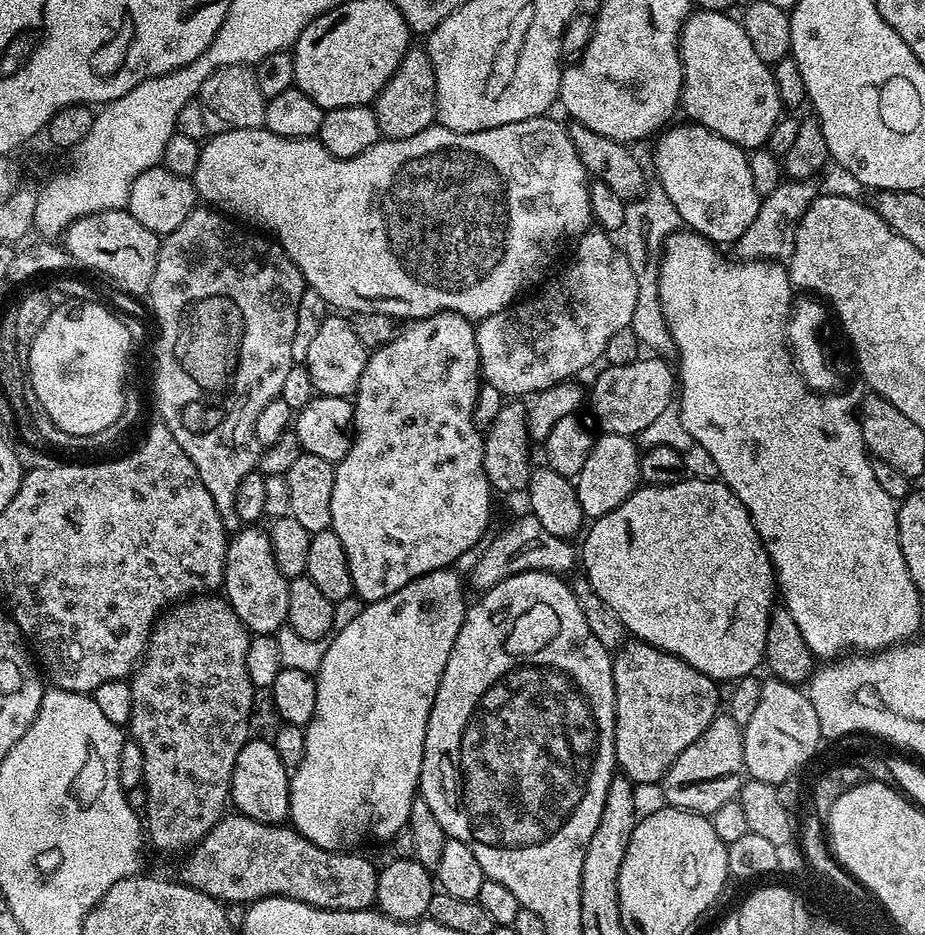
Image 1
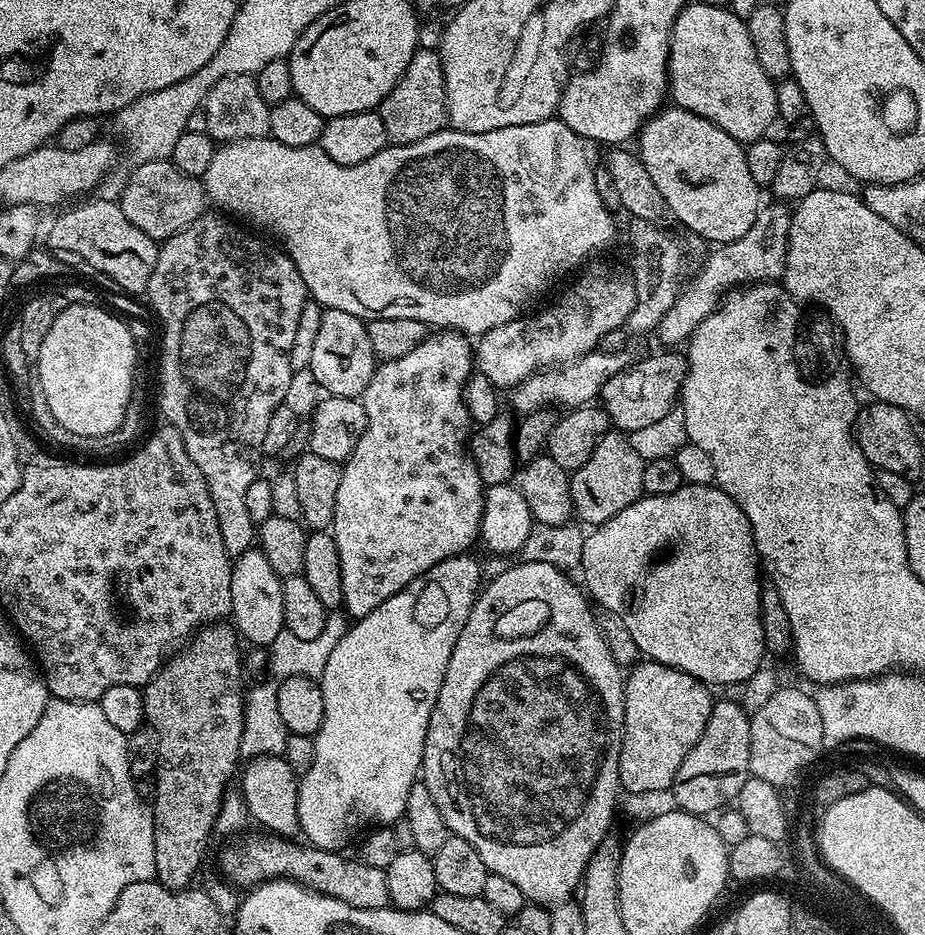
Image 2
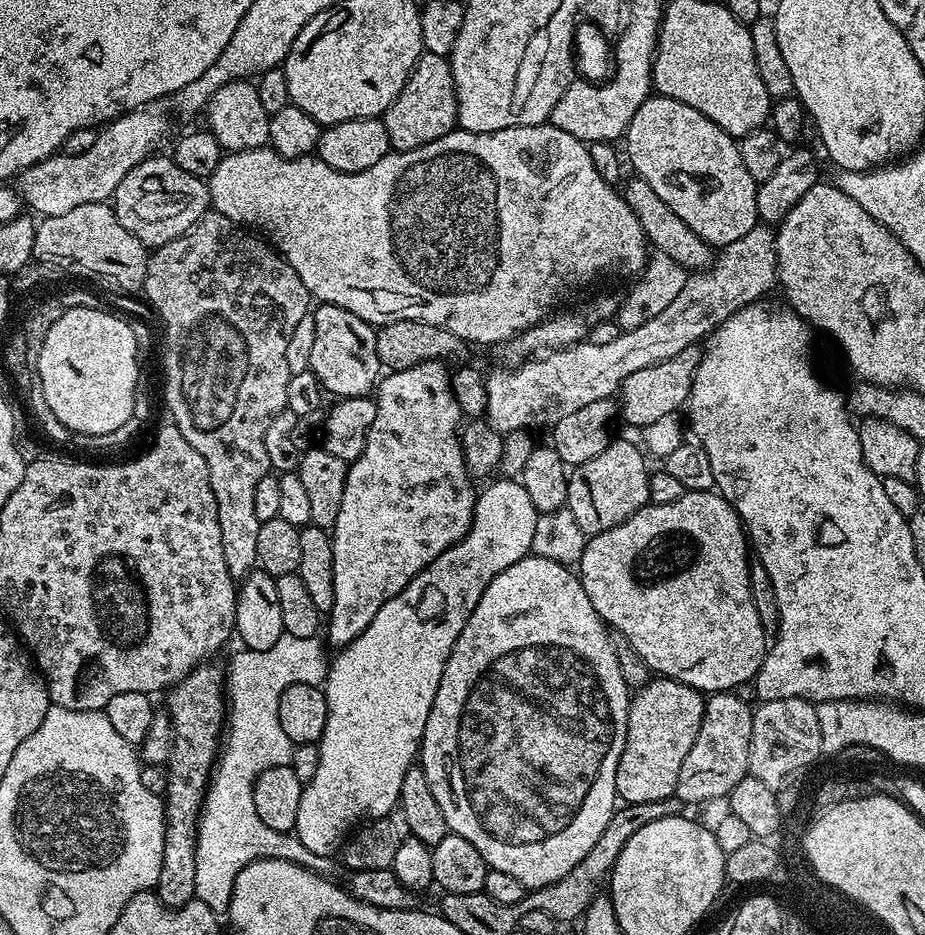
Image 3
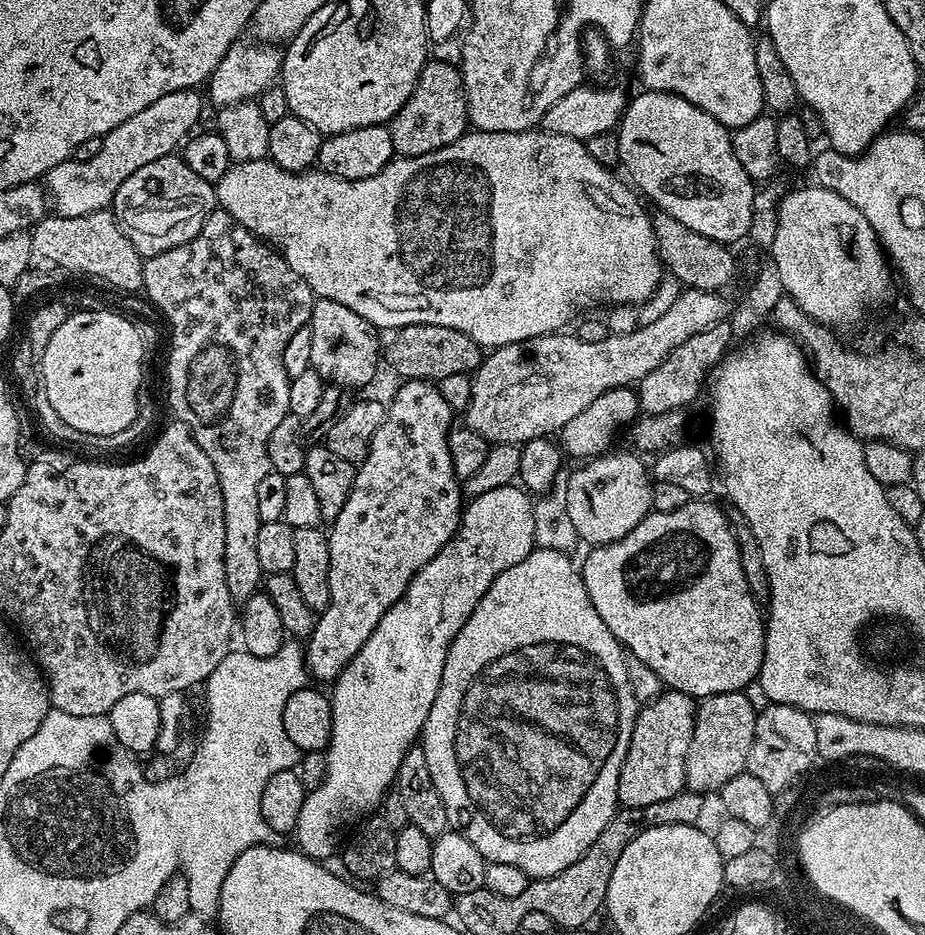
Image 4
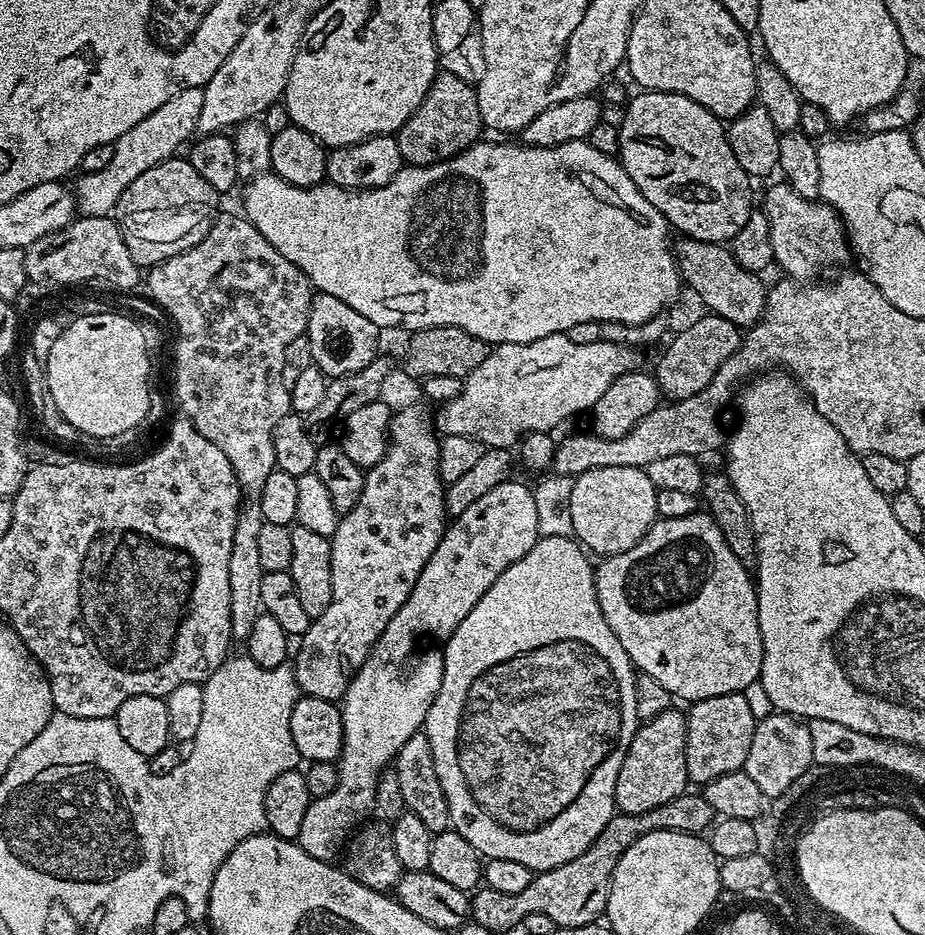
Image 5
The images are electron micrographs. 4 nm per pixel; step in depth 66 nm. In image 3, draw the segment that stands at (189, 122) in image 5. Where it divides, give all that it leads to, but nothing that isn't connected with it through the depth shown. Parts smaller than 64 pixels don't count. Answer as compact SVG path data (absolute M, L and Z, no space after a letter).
M159 107L135 108L133 112L117 116L97 131L94 146L82 154L57 154L30 166L18 177L21 201L27 207L29 204L33 208L31 211L40 218L66 214L77 206L111 201L118 190L118 182L122 182L134 166L153 155L168 132L168 120L156 108Z

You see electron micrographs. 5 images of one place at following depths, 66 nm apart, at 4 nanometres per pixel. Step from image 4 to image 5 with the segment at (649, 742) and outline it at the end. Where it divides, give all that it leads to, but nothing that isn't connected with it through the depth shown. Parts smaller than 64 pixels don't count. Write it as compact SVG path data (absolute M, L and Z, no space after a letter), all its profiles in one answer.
M676 706L667 708L665 712L658 714L658 718L650 718L637 727L634 738L626 750L626 758L622 758L622 770L618 770L618 782L614 786L614 798L619 811L626 814L643 814L645 810L654 810L654 806L662 806L665 802L670 802L670 798L678 798L689 791L690 781L688 779L688 771L686 770L686 726L688 725L688 717L683 711L679 712L678 708Z

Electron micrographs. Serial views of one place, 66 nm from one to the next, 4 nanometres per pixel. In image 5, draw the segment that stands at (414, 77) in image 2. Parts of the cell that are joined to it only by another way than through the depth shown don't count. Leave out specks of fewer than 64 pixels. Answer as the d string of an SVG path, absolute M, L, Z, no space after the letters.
M442 70L437 73L422 106L394 135L405 165L430 165L447 160L477 143L483 132L475 87L467 79Z

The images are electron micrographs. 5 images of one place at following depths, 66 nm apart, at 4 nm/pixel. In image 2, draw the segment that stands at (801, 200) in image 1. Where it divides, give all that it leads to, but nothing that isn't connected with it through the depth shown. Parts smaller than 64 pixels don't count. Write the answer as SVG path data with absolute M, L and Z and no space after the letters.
M784 202L771 203L765 203L761 207L758 218L754 218L754 226L750 226L750 230L742 234L742 238L734 238L734 242L713 247L713 252L709 254L708 261L701 266L700 273L681 287L674 306L666 310L666 318L662 318L660 323L658 337L660 336L661 342L664 343L661 345L683 345L691 337L693 330L714 309L720 307L727 293L741 286L776 282L783 277L793 209Z

